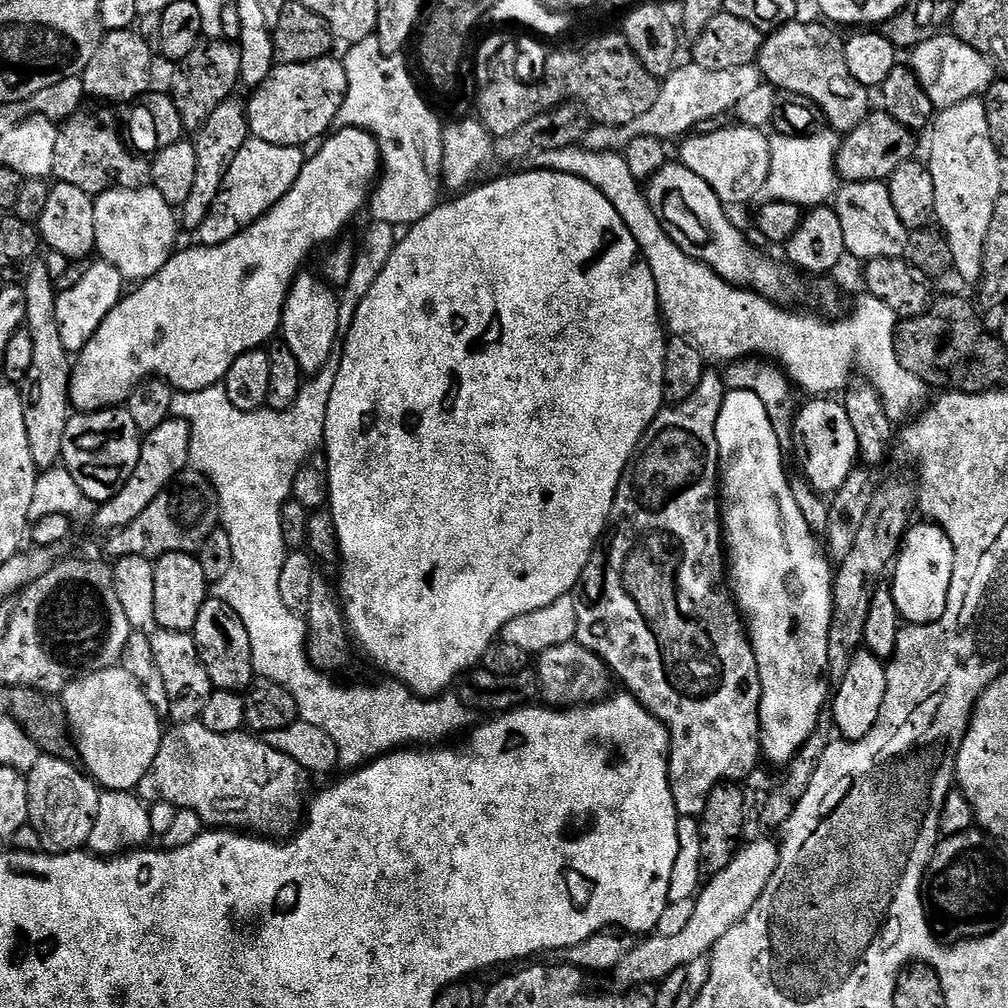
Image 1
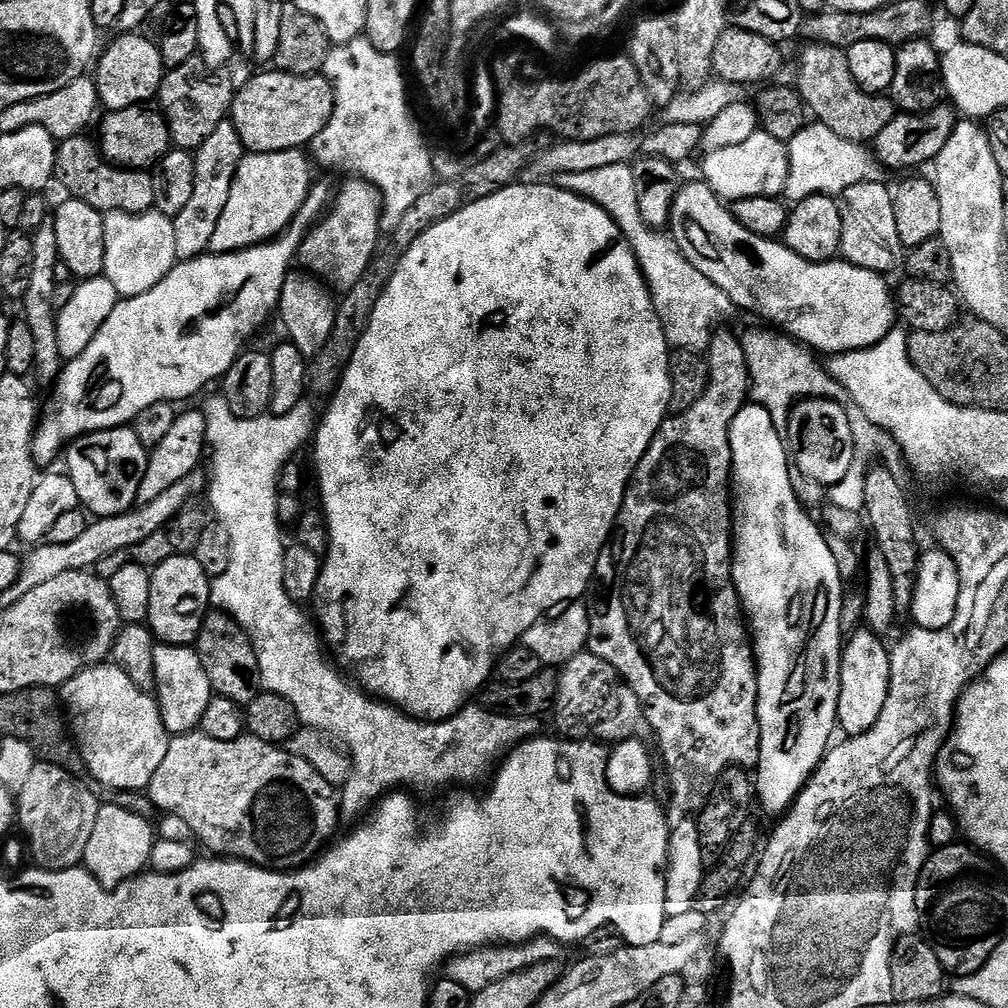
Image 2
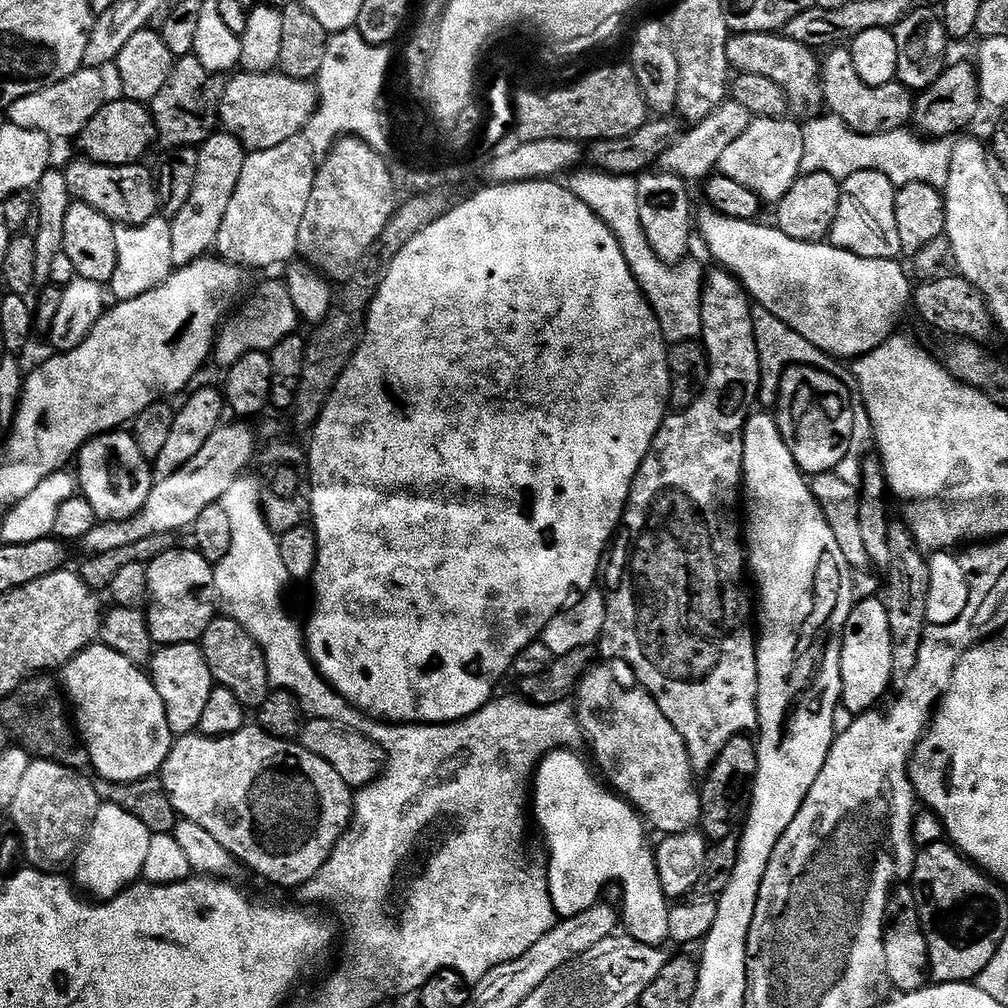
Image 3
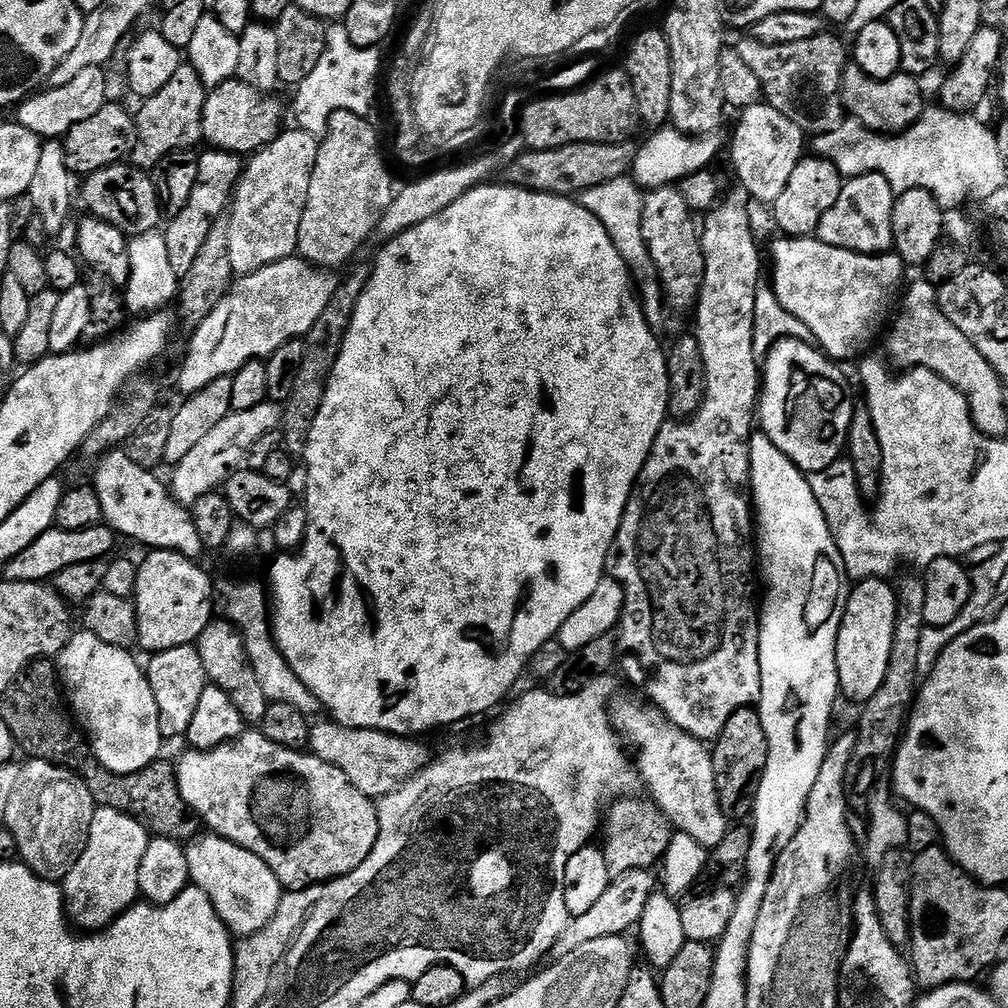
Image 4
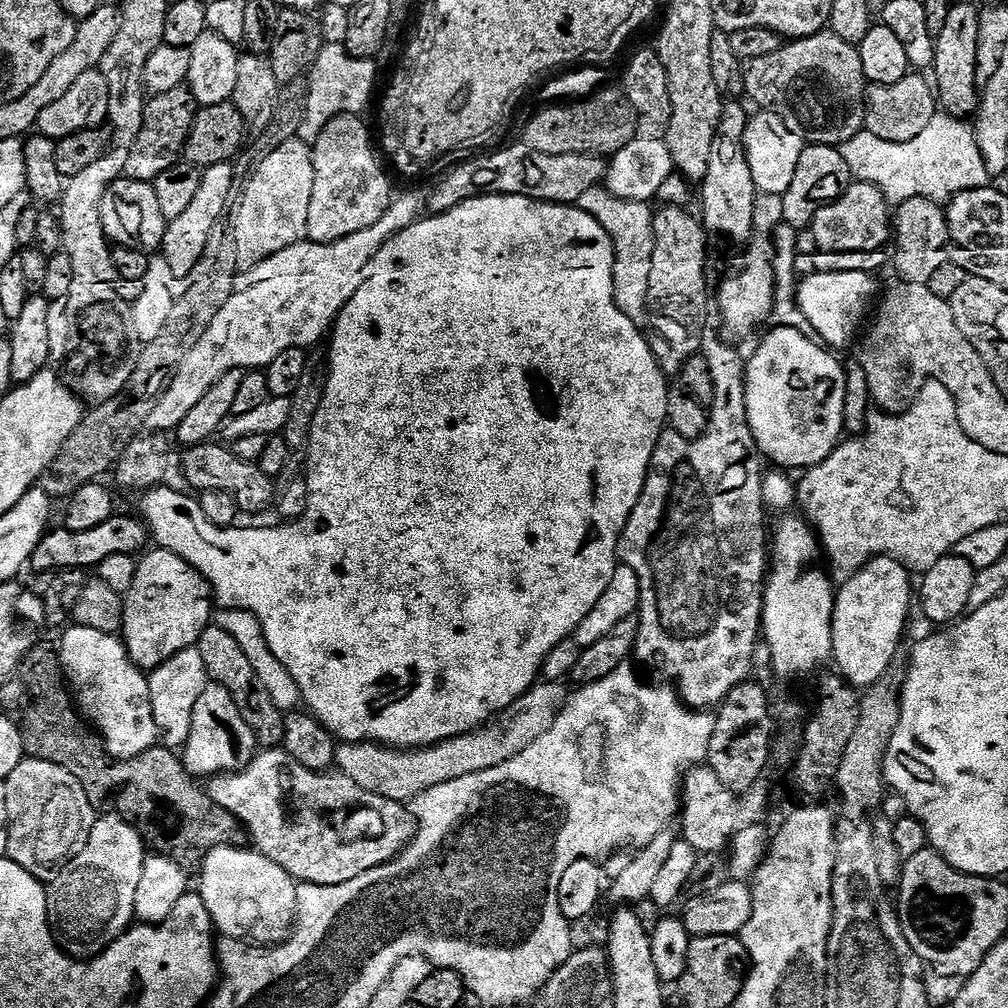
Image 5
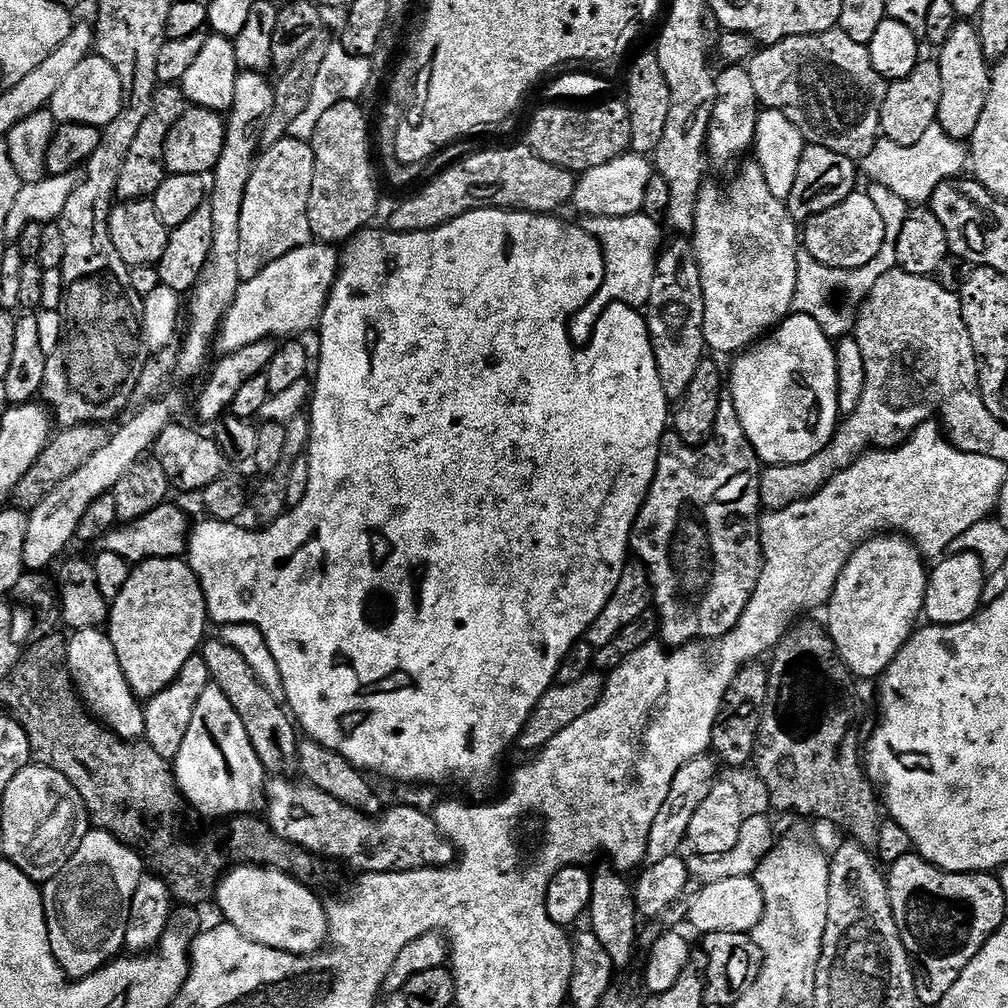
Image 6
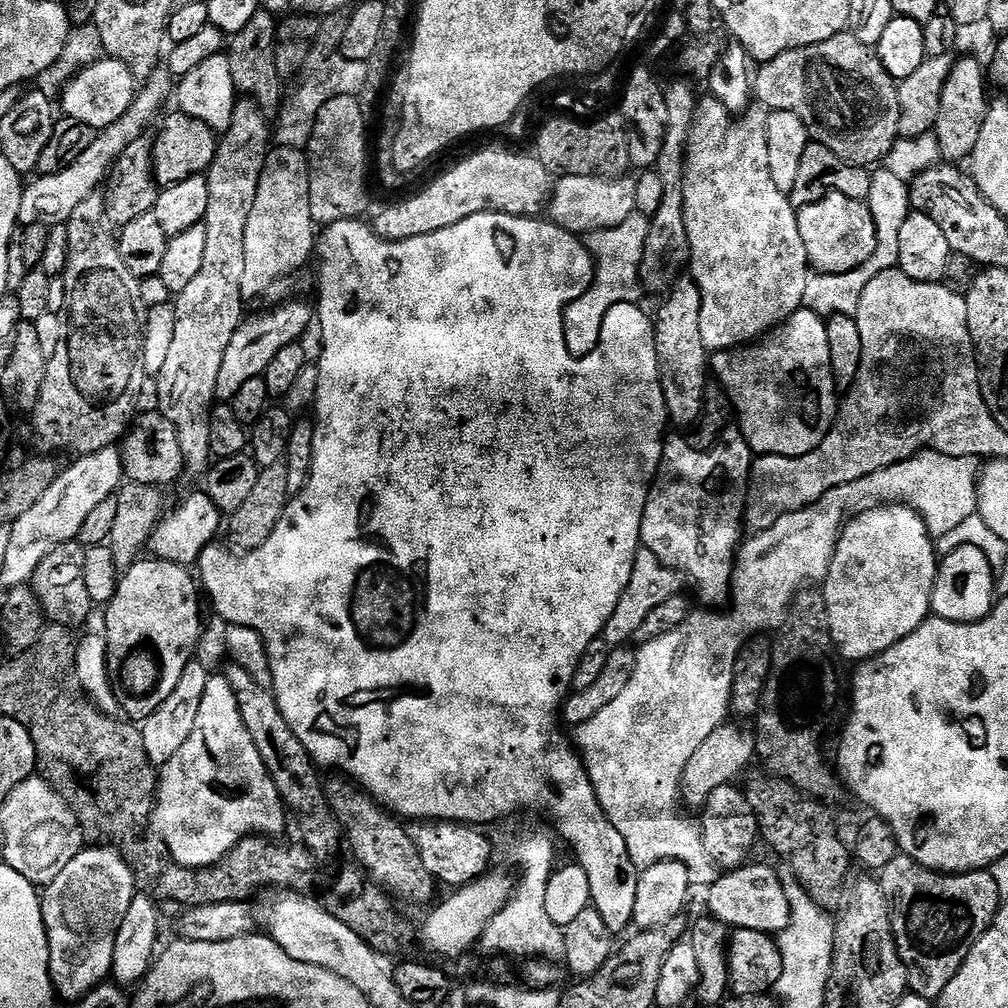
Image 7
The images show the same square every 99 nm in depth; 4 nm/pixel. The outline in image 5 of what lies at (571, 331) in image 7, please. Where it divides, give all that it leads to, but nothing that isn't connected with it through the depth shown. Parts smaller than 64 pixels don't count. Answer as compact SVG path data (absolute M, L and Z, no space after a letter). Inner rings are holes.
M601 186L582 194L579 208L594 218L610 234L614 246L614 294L616 305L637 322L648 315L648 287L650 286L650 262L654 254L654 208L651 203L626 202Z

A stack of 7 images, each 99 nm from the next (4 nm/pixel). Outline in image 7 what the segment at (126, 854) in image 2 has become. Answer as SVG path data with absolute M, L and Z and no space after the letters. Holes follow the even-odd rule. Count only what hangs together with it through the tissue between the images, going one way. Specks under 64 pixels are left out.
M107 846L85 847L66 865L66 870L62 870L62 874L58 874L58 878L54 878L54 882L50 882L43 889L40 905L50 946L50 974L52 985L56 987L56 995L61 1001L83 1000L107 981L104 979L112 976L114 944L118 938L118 930L122 930L126 910L130 910L130 902L136 895L138 887L132 877L131 866L116 849Z

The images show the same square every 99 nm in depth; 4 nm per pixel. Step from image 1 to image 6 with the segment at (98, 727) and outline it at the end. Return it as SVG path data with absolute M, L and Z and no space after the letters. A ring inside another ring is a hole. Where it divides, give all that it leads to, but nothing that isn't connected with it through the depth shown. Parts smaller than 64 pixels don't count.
M87 628L75 630L71 635L66 641L68 672L88 711L114 735L129 742L139 741L144 735L144 704L130 690L130 682L126 682L126 674L122 674L122 666L118 666L118 654L107 631Z

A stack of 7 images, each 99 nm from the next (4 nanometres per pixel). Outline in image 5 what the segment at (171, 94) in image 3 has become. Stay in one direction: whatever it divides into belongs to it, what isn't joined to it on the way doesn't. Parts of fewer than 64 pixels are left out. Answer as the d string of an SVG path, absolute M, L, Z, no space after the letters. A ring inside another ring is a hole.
M187 86L171 88L165 92L155 93L145 103L144 125L134 142L134 150L130 150L130 158L126 161L124 176L129 180L154 181L162 170L170 170L181 159L184 144L188 140L190 130L196 121L198 105L192 89Z

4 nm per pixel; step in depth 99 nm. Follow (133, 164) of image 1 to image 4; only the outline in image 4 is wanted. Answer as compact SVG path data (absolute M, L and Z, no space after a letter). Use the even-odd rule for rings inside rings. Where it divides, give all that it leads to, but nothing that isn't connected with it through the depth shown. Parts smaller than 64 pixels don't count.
M123 163L98 170L83 181L84 204L92 211L89 213L95 219L106 221L110 226L122 230L129 238L157 231L162 224L160 194L154 180L148 176L151 175L147 171Z

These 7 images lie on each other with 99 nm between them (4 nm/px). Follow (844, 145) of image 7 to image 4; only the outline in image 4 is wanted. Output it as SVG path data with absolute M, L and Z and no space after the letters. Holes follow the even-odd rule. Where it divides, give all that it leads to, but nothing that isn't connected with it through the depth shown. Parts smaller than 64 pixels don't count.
M816 34L792 44L767 45L755 38L738 44L743 62L754 70L761 82L763 99L812 138L825 136L846 120L842 93L850 56L844 53L842 41L824 35Z

